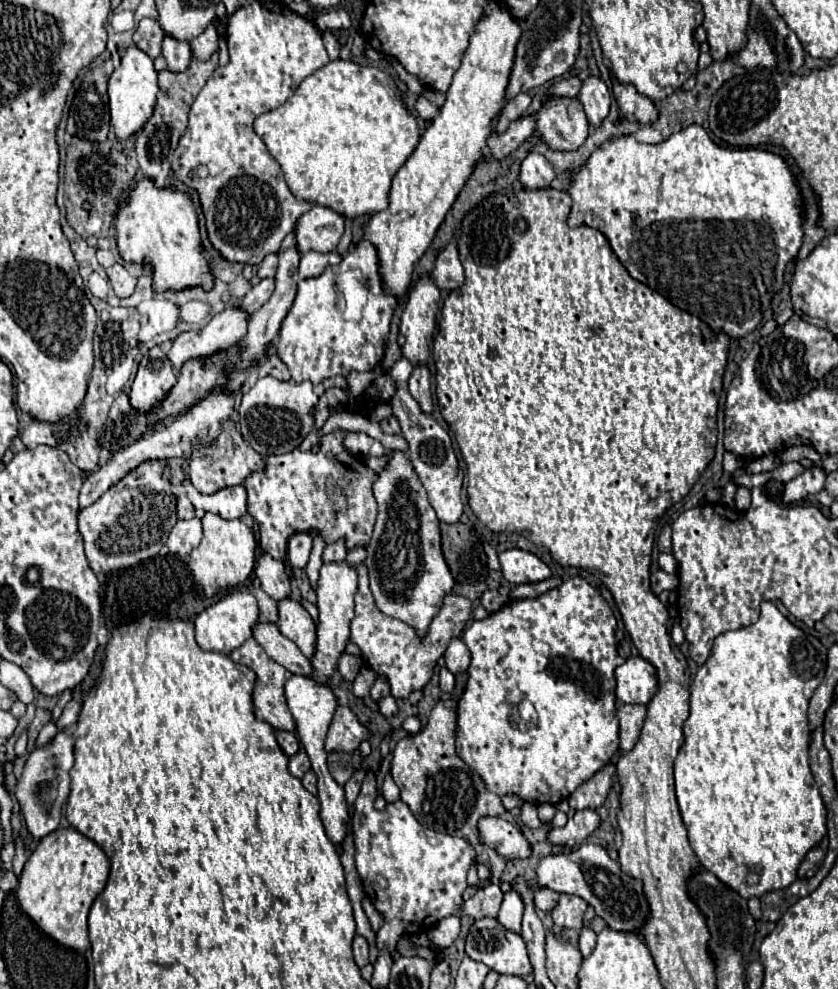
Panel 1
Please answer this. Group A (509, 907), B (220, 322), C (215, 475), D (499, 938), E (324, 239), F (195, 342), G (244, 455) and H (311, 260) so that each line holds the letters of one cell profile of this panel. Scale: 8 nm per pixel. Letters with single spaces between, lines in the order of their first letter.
A
B F
C G
D
E
H

